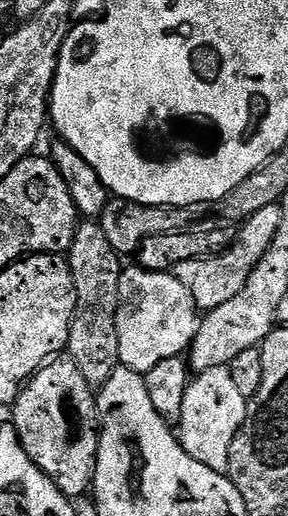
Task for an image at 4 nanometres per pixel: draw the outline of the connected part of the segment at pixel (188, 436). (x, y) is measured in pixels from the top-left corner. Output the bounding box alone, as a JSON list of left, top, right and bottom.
[179,366,247,475]

